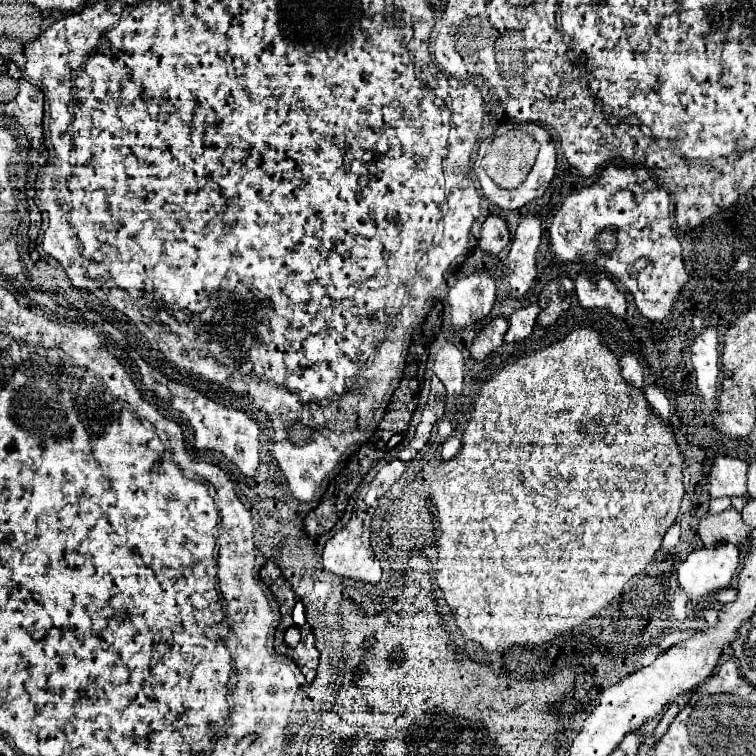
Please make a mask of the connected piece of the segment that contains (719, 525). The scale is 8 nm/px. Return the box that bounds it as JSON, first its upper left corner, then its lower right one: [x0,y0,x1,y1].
[698,507,750,549]

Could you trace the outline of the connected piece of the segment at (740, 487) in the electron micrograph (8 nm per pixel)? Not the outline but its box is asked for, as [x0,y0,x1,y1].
[710,455,748,497]

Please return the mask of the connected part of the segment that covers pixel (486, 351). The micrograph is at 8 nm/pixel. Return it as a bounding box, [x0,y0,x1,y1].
[470,317,508,361]

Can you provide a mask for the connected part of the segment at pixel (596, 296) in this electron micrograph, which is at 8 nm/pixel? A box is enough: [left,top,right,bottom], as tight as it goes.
[576,273,626,319]

